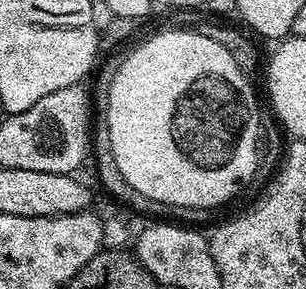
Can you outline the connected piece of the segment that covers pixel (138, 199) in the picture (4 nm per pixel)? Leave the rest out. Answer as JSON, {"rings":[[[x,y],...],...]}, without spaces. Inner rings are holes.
{"rings":[[[110,55],[106,59],[107,61],[102,65],[102,70],[100,70],[101,65],[97,70],[97,73],[99,72],[98,78],[95,79],[94,85],[92,84],[92,105],[94,108],[92,113],[92,154],[101,188],[103,190],[107,189],[120,204],[127,205],[128,208],[135,209],[136,212],[150,217],[146,219],[157,219],[162,223],[173,223],[187,227],[209,226],[211,224],[211,214],[207,210],[197,209],[196,207],[176,207],[175,205],[148,199],[148,195],[140,195],[140,191],[136,191],[136,187],[132,187],[132,183],[128,183],[128,179],[124,179],[124,175],[120,175],[120,167],[116,167],[116,159],[112,155],[112,139],[108,136],[108,115],[106,112],[108,111],[108,91],[112,87],[112,79],[116,75],[116,71],[120,71],[122,57]]]}

